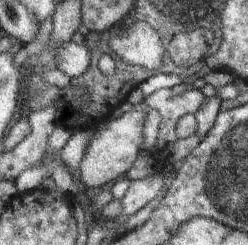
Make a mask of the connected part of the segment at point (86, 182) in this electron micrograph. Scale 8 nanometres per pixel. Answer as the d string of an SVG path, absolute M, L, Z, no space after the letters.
M132 106L130 111L123 113L119 118L108 119L94 128L94 136L80 162L80 181L77 184L81 189L98 188L108 182L114 182L122 174L127 174L141 151L140 143L146 117L144 112Z

